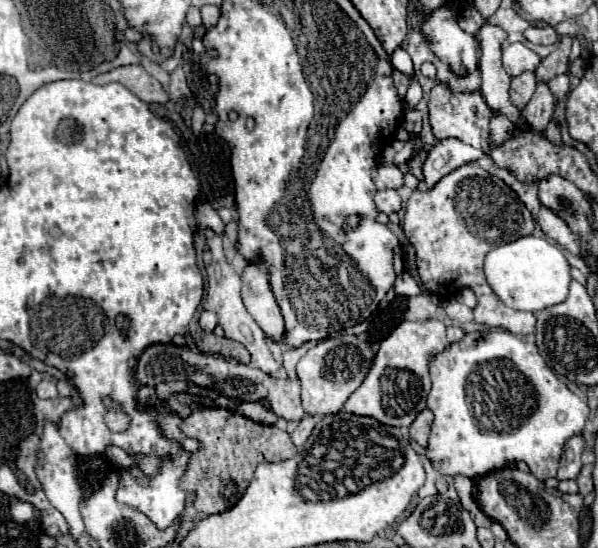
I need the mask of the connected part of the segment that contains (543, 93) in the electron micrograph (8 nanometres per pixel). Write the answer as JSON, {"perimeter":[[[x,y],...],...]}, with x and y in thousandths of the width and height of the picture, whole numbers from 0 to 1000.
{"perimeter":[[[900,151],[896,159],[896,170],[890,173],[886,188],[876,195],[876,214],[883,217],[883,228],[900,239],[900,243],[913,243],[913,228],[920,224],[923,217],[923,206],[926,206],[926,173],[920,170],[916,155],[913,151]]]}

